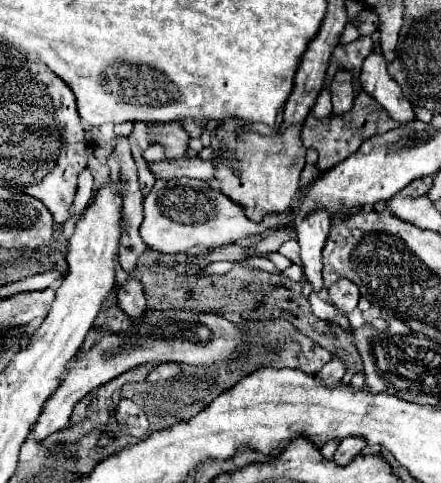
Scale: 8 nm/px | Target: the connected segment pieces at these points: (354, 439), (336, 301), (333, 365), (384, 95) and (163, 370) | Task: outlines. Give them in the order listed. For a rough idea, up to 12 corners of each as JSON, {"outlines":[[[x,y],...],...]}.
{"outlines":[[[349,436],[341,440],[335,460],[349,464],[365,448],[365,438]],[[347,278],[329,290],[329,302],[349,314],[359,302],[359,290]],[[337,356],[321,370],[321,382],[335,388],[345,374]],[[381,52],[365,58],[359,80],[401,124],[415,120],[413,106],[387,74]],[[173,362],[157,364],[149,380],[169,380],[179,366]]]}

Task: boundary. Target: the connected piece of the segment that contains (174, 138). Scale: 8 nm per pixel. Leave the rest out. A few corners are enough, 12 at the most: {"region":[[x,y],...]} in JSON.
{"region":[[181,122],[149,124],[151,144],[169,158],[187,158],[189,132]]}

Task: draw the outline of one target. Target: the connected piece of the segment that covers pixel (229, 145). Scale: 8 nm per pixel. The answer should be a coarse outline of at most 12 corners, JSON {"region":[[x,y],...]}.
{"region":[[211,124],[215,180],[245,214],[287,210],[305,166],[301,126],[273,136]]}

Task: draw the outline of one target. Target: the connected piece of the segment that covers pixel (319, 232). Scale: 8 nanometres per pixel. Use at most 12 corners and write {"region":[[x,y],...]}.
{"region":[[309,214],[295,228],[305,276],[323,290],[321,250],[329,214]]}

